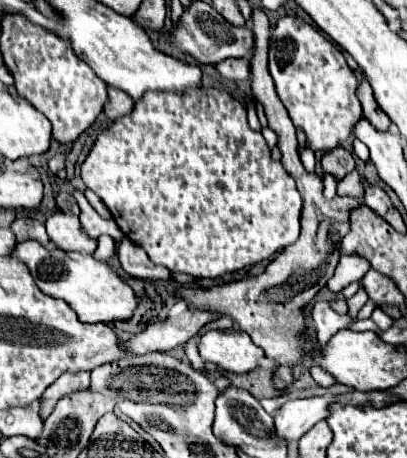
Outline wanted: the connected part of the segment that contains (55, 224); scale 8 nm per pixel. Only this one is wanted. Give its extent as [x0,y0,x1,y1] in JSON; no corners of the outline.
[46,210,98,254]

